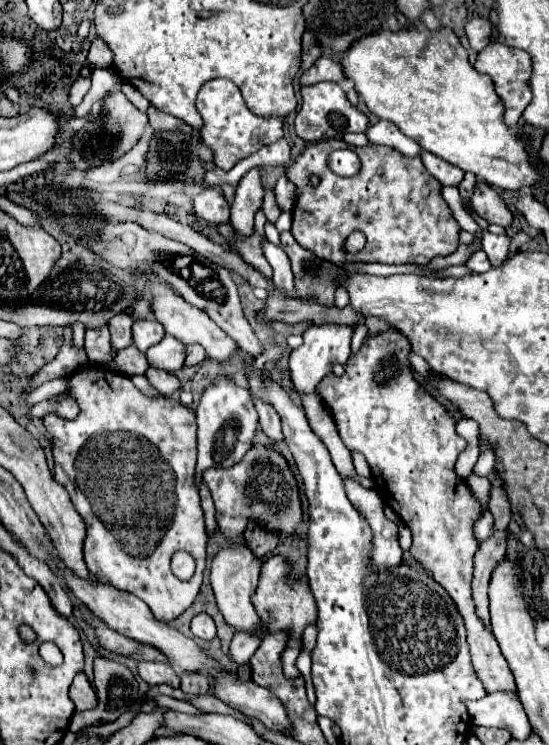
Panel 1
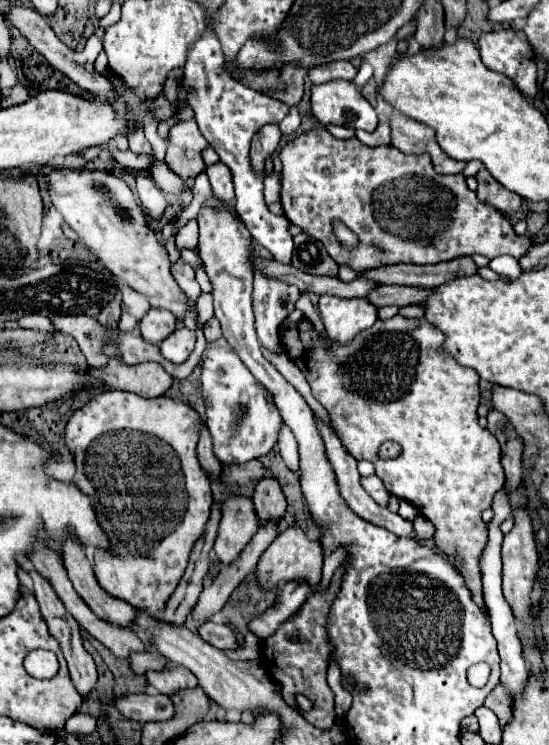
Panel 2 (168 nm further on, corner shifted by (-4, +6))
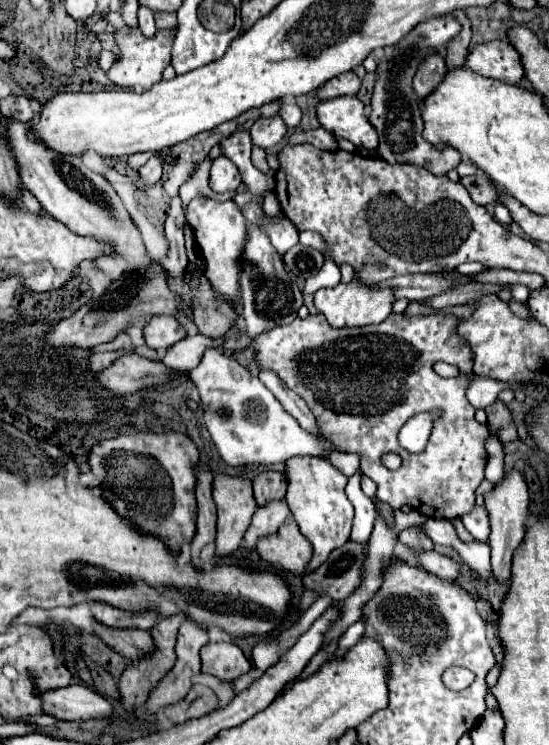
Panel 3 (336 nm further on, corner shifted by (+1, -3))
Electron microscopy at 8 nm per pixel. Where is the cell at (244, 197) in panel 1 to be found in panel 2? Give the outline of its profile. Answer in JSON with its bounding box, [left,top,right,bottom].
[250,123,282,169]

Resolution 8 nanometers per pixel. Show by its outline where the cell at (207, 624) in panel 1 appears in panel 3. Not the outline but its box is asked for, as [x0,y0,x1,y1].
[201,642,251,680]

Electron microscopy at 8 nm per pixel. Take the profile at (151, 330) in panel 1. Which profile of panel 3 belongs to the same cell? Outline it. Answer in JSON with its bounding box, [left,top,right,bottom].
[143,316,185,350]

